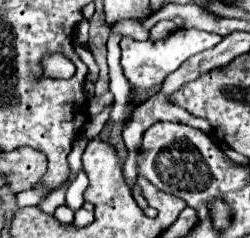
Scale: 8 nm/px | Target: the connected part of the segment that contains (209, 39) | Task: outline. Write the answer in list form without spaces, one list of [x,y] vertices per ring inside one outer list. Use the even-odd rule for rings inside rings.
[[[182,28],[182,30],[176,30],[172,32],[170,36],[166,36],[164,40],[158,40],[158,42],[138,42],[138,40],[132,40],[130,36],[124,36],[122,42],[120,42],[120,48],[122,48],[122,68],[124,68],[124,74],[126,78],[130,80],[130,84],[144,92],[148,88],[152,88],[154,84],[160,84],[164,82],[164,78],[174,72],[176,68],[180,68],[182,62],[186,62],[190,56],[202,52],[202,50],[208,50],[208,48],[214,48],[218,42],[222,40],[220,34],[212,34],[212,32],[204,32],[204,30],[198,30],[198,28]]]

